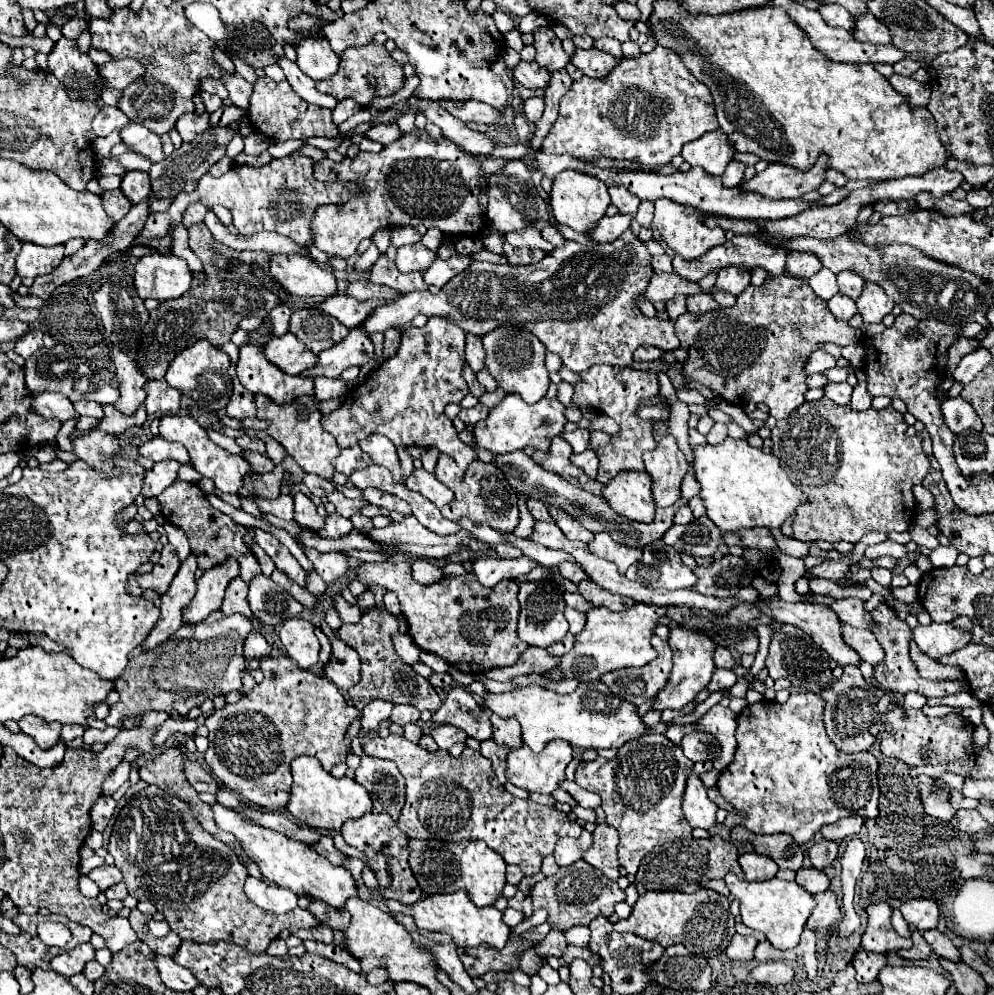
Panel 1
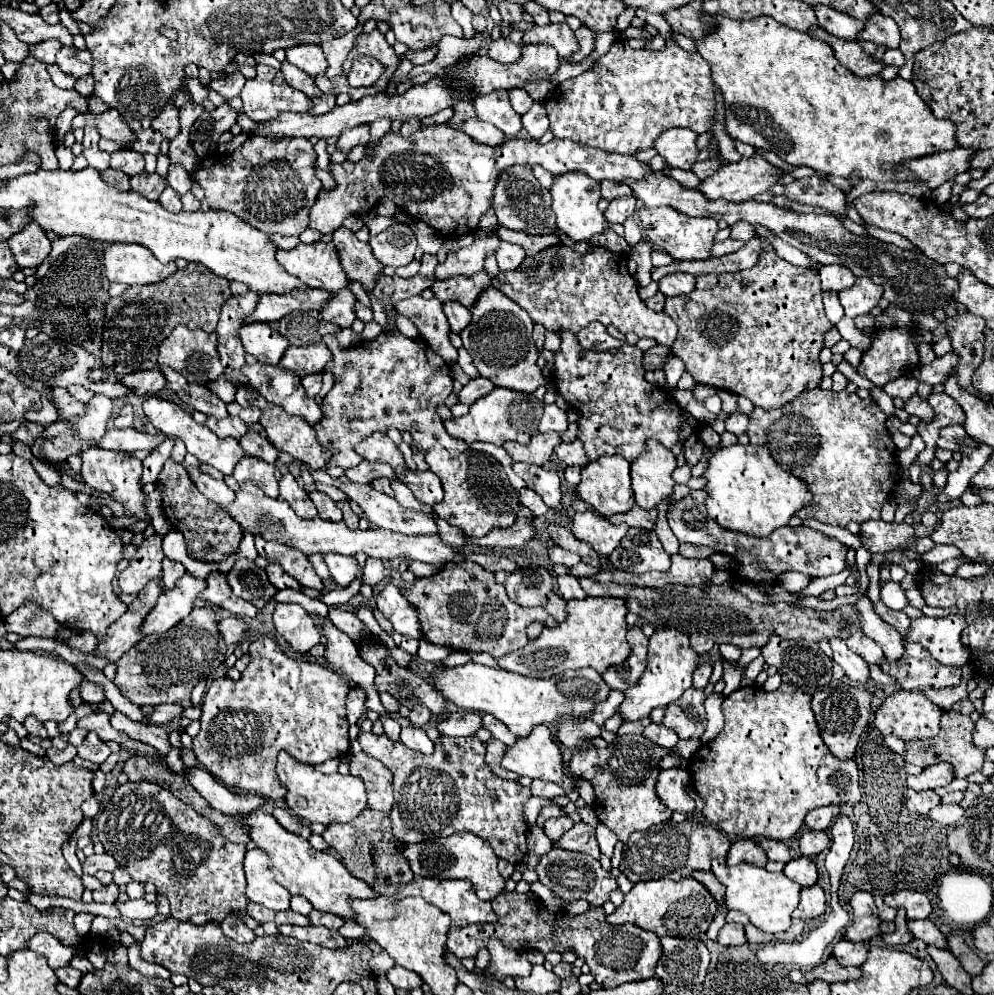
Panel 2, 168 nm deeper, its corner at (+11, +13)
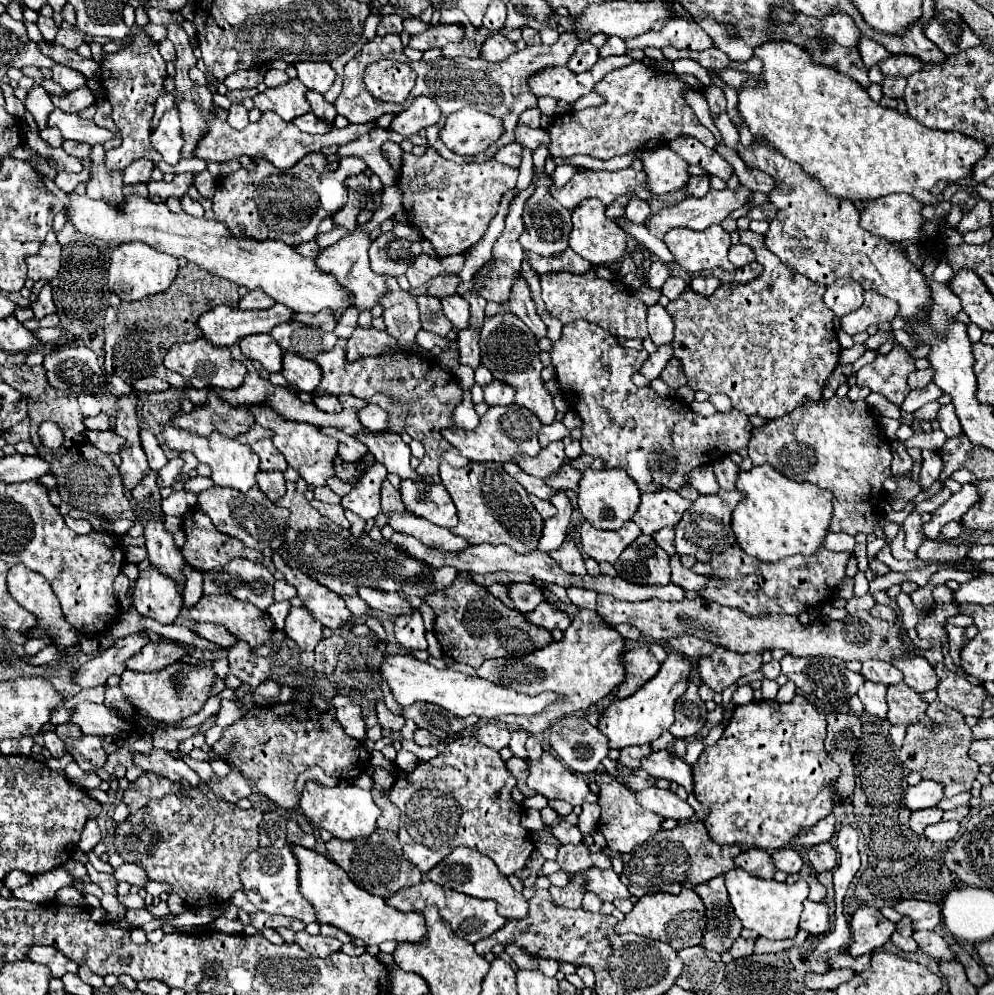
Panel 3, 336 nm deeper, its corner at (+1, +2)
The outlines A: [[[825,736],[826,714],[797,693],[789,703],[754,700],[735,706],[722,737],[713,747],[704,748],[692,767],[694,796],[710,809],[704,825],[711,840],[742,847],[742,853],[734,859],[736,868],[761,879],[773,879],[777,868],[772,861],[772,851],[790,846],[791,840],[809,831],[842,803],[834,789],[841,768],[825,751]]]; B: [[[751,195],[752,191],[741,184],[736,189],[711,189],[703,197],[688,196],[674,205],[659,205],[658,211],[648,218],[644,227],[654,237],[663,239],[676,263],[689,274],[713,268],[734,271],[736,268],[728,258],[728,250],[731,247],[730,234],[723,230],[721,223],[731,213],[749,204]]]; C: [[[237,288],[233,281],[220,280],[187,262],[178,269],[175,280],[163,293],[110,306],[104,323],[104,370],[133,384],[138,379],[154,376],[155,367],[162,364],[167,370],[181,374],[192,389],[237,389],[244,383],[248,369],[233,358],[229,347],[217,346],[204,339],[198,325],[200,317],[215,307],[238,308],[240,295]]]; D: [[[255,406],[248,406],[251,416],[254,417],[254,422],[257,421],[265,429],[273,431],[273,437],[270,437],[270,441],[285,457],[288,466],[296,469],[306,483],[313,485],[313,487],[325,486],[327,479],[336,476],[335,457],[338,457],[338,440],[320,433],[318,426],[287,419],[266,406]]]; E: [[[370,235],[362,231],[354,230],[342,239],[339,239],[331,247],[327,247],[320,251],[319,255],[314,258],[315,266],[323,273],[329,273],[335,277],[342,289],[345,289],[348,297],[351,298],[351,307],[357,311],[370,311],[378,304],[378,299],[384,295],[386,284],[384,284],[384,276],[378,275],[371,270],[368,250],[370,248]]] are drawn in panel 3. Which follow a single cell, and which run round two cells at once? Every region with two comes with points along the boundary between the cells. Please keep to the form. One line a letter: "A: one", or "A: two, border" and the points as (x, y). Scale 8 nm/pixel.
A: two, border (743, 849), (745, 847), (757, 847), (771, 851)
B: two, border (720, 224), (710, 224), (703, 230), (675, 227), (669, 229), (663, 235), (663, 238)
C: two, border (203, 338), (176, 342), (164, 355), (162, 364)
D: one
E: one

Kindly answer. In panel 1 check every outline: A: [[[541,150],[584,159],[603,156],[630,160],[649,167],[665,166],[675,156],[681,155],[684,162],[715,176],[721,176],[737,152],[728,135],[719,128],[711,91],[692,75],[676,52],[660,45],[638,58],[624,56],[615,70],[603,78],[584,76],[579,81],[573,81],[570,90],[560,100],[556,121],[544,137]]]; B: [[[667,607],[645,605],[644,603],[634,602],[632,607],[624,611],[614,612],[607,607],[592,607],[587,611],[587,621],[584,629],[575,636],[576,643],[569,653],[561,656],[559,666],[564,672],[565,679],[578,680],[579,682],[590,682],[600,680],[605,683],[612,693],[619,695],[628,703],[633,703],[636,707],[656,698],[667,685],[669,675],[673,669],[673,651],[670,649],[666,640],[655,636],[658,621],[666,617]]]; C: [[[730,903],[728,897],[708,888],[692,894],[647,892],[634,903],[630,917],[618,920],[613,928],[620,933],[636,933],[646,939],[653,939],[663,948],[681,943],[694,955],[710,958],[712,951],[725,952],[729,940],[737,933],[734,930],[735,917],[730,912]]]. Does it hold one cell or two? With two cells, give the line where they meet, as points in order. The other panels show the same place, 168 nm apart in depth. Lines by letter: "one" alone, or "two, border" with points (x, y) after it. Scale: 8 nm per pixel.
A: two, border (718, 128), (704, 132), (688, 142), (681, 149), (680, 154)
B: two, border (654, 635), (651, 643), (656, 655), (652, 660), (638, 667), (615, 668), (599, 679)
C: one

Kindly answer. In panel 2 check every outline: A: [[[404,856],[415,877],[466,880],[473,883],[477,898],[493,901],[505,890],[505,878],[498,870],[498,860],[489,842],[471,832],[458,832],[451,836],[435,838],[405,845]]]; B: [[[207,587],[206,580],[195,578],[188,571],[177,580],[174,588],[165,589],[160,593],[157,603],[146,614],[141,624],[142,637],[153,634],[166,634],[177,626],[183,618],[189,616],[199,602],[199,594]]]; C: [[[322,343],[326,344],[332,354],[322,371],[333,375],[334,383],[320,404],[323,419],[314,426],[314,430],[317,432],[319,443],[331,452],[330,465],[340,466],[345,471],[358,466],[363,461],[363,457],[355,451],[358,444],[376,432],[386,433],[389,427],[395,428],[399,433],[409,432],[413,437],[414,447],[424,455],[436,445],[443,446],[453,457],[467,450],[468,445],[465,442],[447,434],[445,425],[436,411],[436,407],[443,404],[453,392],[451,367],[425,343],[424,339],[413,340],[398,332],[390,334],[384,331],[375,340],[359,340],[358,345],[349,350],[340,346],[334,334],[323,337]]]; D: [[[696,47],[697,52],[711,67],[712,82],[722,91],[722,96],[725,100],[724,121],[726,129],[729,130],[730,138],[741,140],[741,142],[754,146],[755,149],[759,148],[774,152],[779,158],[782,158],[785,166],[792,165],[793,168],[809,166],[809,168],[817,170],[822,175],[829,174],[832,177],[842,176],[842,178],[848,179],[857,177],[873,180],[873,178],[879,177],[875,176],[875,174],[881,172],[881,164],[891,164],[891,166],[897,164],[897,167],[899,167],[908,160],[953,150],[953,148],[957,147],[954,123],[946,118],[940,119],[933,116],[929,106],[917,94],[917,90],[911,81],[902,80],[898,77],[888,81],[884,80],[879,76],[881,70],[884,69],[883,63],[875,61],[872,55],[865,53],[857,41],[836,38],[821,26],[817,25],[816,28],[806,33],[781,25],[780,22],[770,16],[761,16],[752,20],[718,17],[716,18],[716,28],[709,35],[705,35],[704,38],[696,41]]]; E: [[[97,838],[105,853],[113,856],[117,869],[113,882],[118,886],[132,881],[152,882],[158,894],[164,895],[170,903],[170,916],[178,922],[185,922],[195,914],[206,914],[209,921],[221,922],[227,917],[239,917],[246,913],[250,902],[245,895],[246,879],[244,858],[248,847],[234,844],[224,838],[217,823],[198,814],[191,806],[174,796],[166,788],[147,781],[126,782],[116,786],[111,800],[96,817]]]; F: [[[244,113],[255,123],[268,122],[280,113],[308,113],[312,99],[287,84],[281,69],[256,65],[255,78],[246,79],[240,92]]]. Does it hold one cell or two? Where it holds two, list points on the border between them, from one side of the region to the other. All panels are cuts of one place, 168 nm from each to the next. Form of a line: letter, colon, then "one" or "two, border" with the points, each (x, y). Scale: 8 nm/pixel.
A: one
B: one
C: one
D: two, border (807, 33), (824, 41), (832, 49), (834, 56), (854, 73), (861, 76), (878, 75)
E: one
F: one

